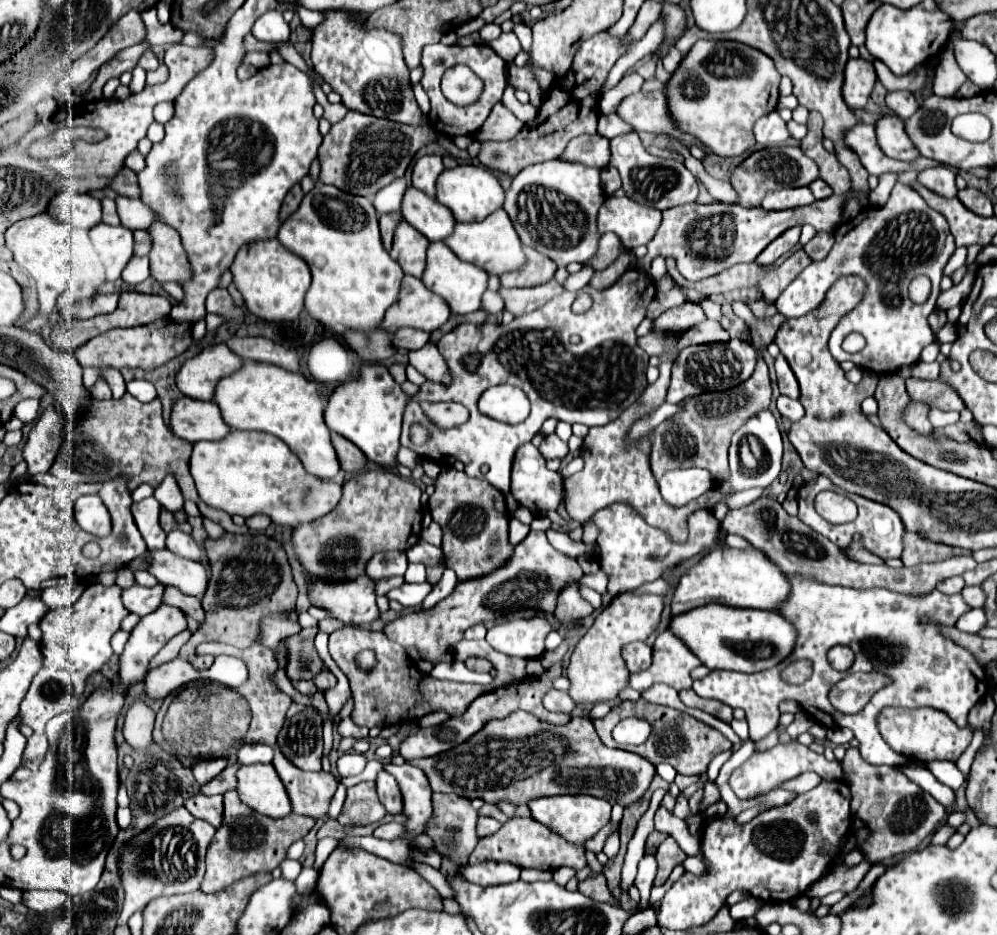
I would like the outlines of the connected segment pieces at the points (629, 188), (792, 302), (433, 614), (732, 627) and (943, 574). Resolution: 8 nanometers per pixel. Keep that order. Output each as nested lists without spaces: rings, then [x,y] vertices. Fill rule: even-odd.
[[[627,133],[627,135],[619,135],[613,137],[611,141],[611,167],[617,167],[621,179],[623,179],[623,189],[627,193],[627,197],[631,197],[633,201],[647,205],[647,207],[655,207],[655,209],[669,209],[675,205],[685,205],[685,203],[693,203],[699,197],[699,185],[695,175],[679,161],[675,159],[661,159],[661,157],[653,157],[645,151],[645,147],[641,145],[637,133]]]
[[[897,183],[891,191],[891,197],[887,201],[885,207],[865,207],[855,219],[843,223],[841,227],[835,229],[835,245],[833,249],[829,251],[829,255],[823,259],[823,261],[813,261],[809,267],[805,267],[797,279],[779,295],[779,299],[775,301],[775,307],[779,313],[783,313],[786,318],[799,318],[813,309],[819,307],[819,303],[825,299],[827,291],[841,276],[859,275],[867,281],[867,293],[861,301],[861,305],[857,305],[851,313],[847,313],[835,327],[835,331],[832,331],[829,341],[828,349],[835,357],[835,361],[853,361],[855,365],[863,367],[863,369],[869,369],[869,371],[875,371],[877,375],[881,373],[893,373],[897,371],[899,367],[903,365],[909,365],[909,363],[915,363],[919,361],[919,353],[923,351],[925,345],[929,345],[933,341],[933,331],[929,327],[929,321],[927,317],[937,309],[937,297],[941,293],[939,289],[939,281],[943,277],[943,269],[949,261],[949,257],[953,255],[955,251],[955,243],[953,243],[953,235],[949,231],[949,225],[945,221],[945,217],[937,211],[933,211],[925,199],[913,191],[909,185],[903,185],[903,183]],[[917,275],[927,275],[933,283],[933,291],[931,291],[931,297],[923,303],[923,305],[915,305],[911,303],[911,299],[907,297],[907,285],[911,283],[913,277]],[[851,333],[861,333],[867,341],[865,349],[851,355],[851,353],[845,353],[841,349],[841,343],[843,339]]]
[[[531,531],[521,545],[523,549],[515,549],[513,555],[489,575],[459,581],[455,591],[439,601],[433,609],[403,615],[385,625],[383,633],[403,647],[417,647],[423,653],[423,659],[439,663],[453,659],[455,643],[461,641],[465,629],[477,623],[489,623],[505,617],[505,613],[515,613],[521,609],[539,609],[551,615],[557,605],[557,595],[567,585],[577,583],[583,577],[583,571],[575,559],[549,549],[549,541],[543,531]]]
[[[709,603],[673,617],[669,629],[677,633],[709,669],[727,669],[741,673],[765,671],[787,659],[797,645],[797,629],[779,613],[735,609],[719,603]]]
[[[761,497],[747,507],[729,511],[725,519],[721,521],[721,527],[727,533],[747,539],[753,547],[757,547],[773,563],[777,563],[785,575],[815,579],[819,583],[829,583],[829,585],[845,585],[845,587],[855,587],[855,589],[885,587],[891,591],[919,595],[919,593],[931,591],[941,579],[963,575],[965,571],[977,567],[977,561],[973,559],[973,555],[957,555],[957,557],[945,559],[943,563],[921,563],[915,567],[901,567],[901,569],[893,569],[887,565],[863,565],[863,563],[851,561],[841,553],[837,545],[833,545],[823,535],[815,533],[811,527],[801,523],[797,517],[787,515],[781,503],[769,497]]]

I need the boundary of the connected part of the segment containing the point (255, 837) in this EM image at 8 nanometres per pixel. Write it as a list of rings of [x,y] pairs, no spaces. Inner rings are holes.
[[[235,789],[227,791],[223,823],[217,829],[217,833],[207,849],[207,873],[203,877],[201,891],[217,893],[253,873],[273,871],[285,859],[289,845],[295,843],[297,839],[303,839],[311,831],[313,825],[315,825],[315,819],[301,817],[295,813],[291,813],[283,819],[271,819],[265,815],[259,815],[239,799]]]

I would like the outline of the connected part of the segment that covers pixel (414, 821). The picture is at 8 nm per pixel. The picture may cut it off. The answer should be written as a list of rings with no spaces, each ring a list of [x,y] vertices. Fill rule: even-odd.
[[[407,761],[401,767],[393,763],[385,763],[385,769],[397,779],[401,787],[401,793],[405,799],[403,813],[409,817],[409,821],[405,823],[407,835],[423,833],[423,827],[431,817],[431,793],[433,793],[429,787],[427,775],[419,767]]]

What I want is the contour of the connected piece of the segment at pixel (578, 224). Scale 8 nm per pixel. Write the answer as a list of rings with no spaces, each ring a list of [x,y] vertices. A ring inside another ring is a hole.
[[[553,159],[525,167],[513,179],[503,205],[523,245],[537,249],[559,265],[569,265],[573,261],[589,261],[597,253],[601,239],[601,233],[597,231],[597,211],[605,201],[605,193],[599,175],[601,169],[597,167],[569,163],[563,159]],[[563,235],[565,245],[553,245],[555,239],[563,241]],[[541,237],[549,237],[549,243],[543,243]]]

